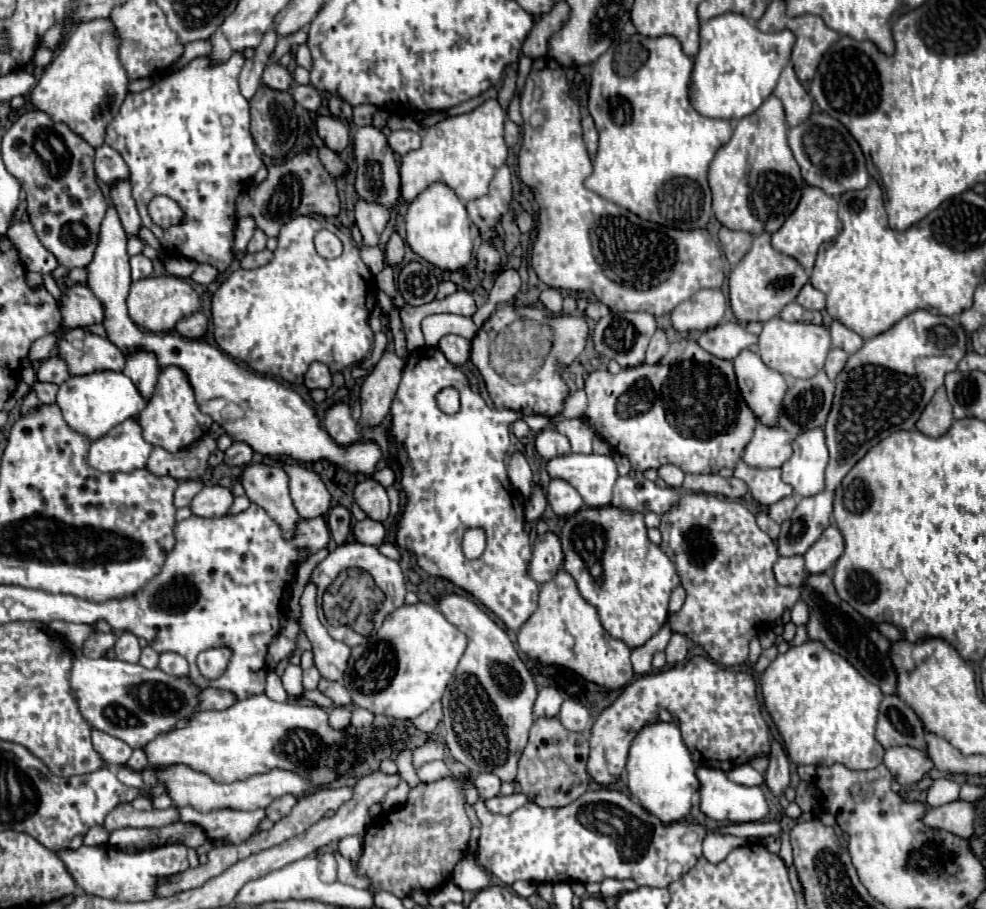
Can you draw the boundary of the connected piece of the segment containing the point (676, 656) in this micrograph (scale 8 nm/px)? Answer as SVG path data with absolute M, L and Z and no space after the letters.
M672 634L668 646L666 646L666 658L668 658L668 664L682 664L686 660L686 654L688 654L688 640L686 636L682 634Z

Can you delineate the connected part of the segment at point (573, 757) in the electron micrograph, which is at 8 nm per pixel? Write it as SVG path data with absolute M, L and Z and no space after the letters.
M540 716L532 726L528 744L520 756L516 782L520 786L520 792L526 794L530 802L542 808L568 806L588 790L590 778L586 772L586 760L588 760L588 738L582 732L570 732L562 728L556 716L554 718Z

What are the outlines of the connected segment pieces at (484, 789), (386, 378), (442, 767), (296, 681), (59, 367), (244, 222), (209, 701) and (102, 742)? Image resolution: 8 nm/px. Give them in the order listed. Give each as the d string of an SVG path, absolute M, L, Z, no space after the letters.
M478 774L476 780L474 780L474 784L478 788L480 798L482 800L488 800L488 798L498 796L500 786L502 786L502 780L498 780L498 776L494 776L494 774Z
M388 350L376 362L376 366L366 376L360 390L362 424L376 426L386 418L396 388L400 384L402 368L404 368L404 360Z
M428 762L422 764L420 768L416 768L416 774L422 782L436 782L444 776L452 776L452 772L448 770L448 766L444 762Z
M288 664L284 674L282 674L282 684L284 684L284 688L286 688L286 692L290 696L302 694L302 690L304 690L302 688L302 670L298 666L294 666L294 664Z
M52 356L48 360L44 360L38 368L38 380L40 382L54 382L54 384L62 384L70 378L70 372L66 368L66 362L60 356Z
M244 216L244 218L238 220L238 226L236 226L236 242L234 242L234 254L238 258L242 258L246 254L244 248L248 244L248 240L252 238L254 230L256 230L256 224L254 224L254 218L252 216Z
M204 688L200 694L200 710L226 710L232 704L236 704L236 696L220 688Z
M94 730L92 744L94 744L94 750L100 752L108 764L126 764L128 758L132 756L132 748L124 740L106 736L106 732Z

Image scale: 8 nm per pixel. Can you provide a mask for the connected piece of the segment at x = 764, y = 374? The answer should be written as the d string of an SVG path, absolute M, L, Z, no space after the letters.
M742 350L734 360L734 368L738 388L756 418L762 424L774 424L788 388L784 376L772 368L766 368L762 358L752 350Z

